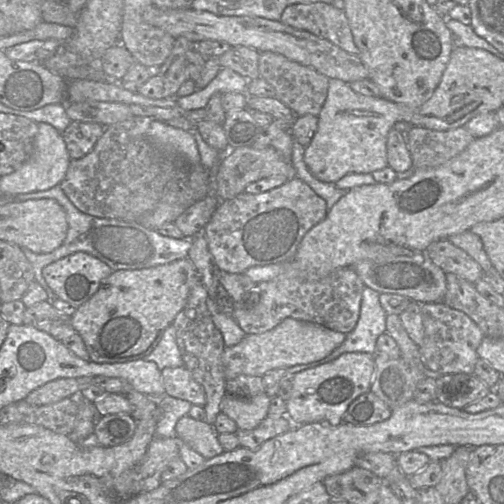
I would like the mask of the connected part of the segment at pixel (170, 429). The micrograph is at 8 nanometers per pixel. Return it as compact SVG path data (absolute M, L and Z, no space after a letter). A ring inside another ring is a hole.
M165 392L154 399L156 399L156 406L159 409L159 421L155 436L160 438L176 437L176 424L180 418L188 415L192 404L186 400L169 396Z

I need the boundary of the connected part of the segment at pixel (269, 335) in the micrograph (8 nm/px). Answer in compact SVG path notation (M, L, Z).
M286 318L275 328L261 334L249 334L235 346L226 347L222 356L226 380L240 375L263 377L268 371L290 368L321 360L339 347L346 334L311 322Z

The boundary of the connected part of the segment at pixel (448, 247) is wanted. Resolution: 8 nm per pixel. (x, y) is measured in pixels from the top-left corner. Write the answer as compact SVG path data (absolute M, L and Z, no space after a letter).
M447 239L432 242L425 251L431 261L445 273L456 274L473 284L483 277L481 266Z

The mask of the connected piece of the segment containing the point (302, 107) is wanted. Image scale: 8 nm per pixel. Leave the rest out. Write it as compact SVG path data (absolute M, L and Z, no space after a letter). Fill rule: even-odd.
M273 52L259 53L259 75L275 90L275 98L289 107L296 116L318 117L327 97L329 78L316 70L291 61Z

